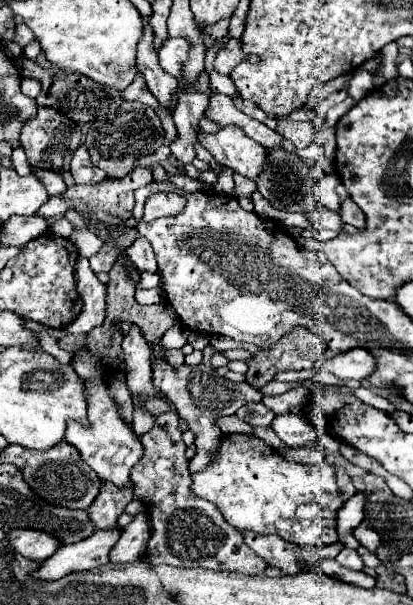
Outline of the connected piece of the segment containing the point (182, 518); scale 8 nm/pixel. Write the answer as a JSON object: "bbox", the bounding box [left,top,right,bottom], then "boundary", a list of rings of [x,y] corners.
{"bbox":[131,410,267,574],"boundary":[[[169,410],[161,416],[155,416],[155,428],[141,436],[145,446],[143,458],[131,470],[131,482],[135,496],[149,508],[151,520],[151,536],[147,542],[145,558],[151,564],[169,564],[181,568],[211,568],[211,570],[225,570],[225,572],[243,572],[243,574],[263,574],[267,564],[245,544],[243,536],[231,528],[215,504],[193,496],[191,492],[191,474],[189,474],[189,460],[185,458],[185,442],[179,430],[179,416],[175,410]]]}

